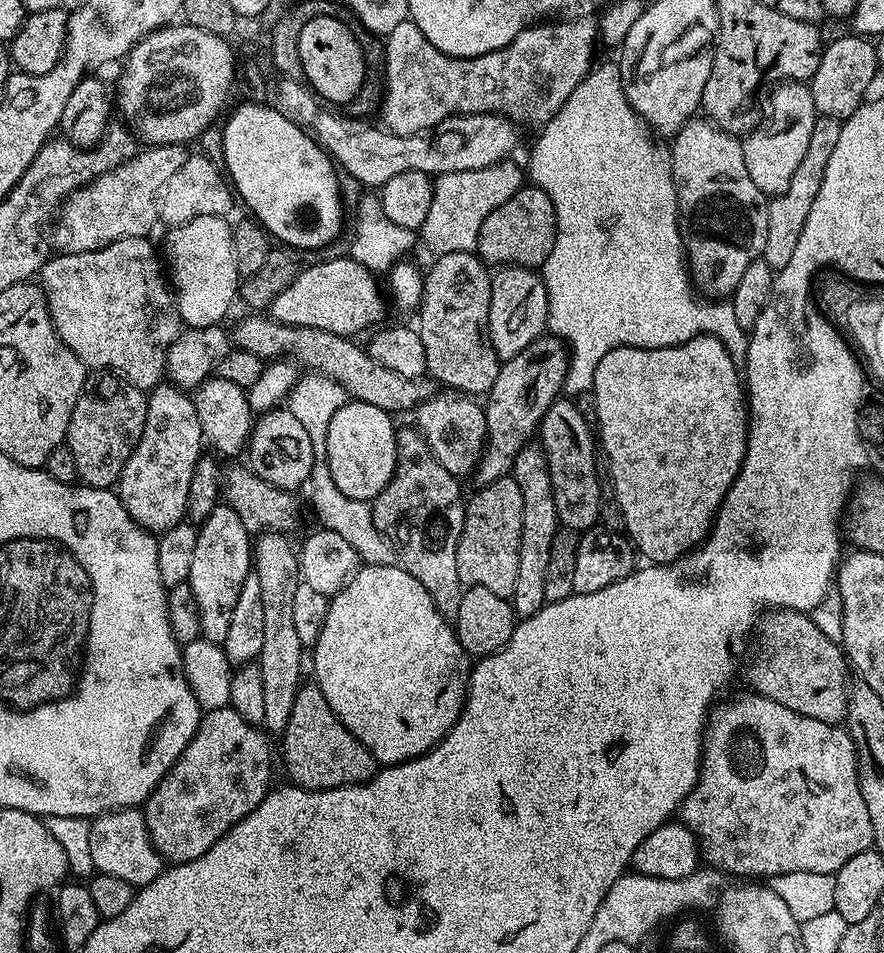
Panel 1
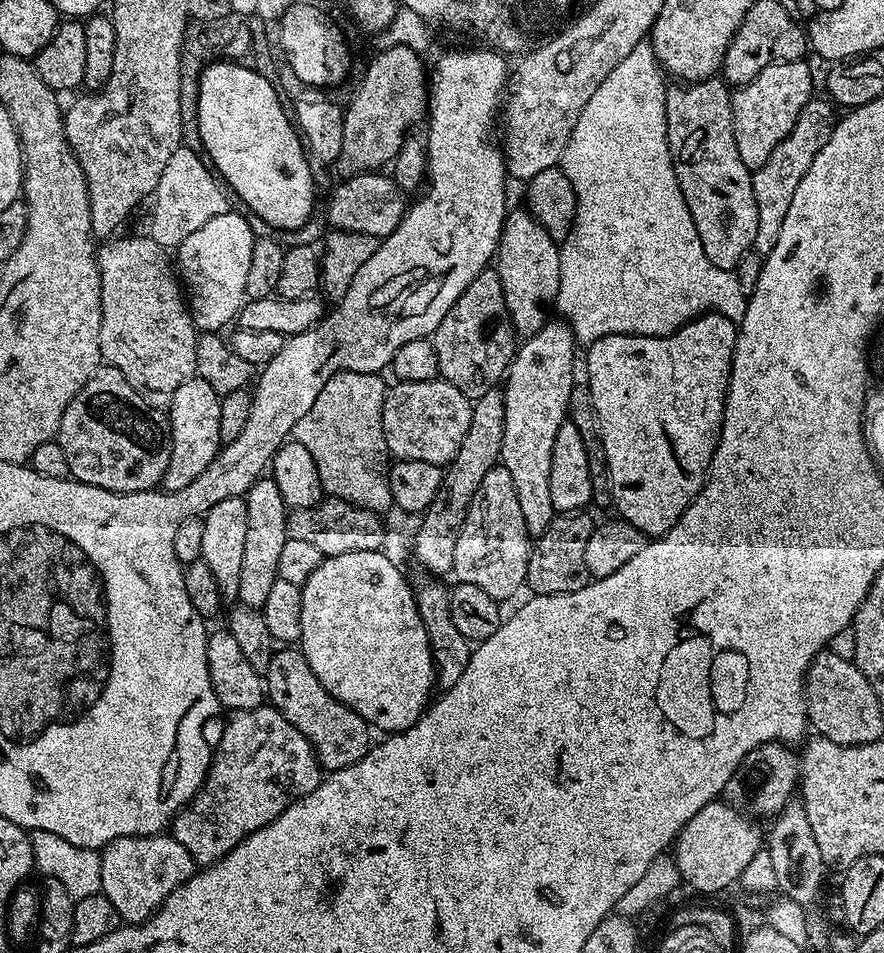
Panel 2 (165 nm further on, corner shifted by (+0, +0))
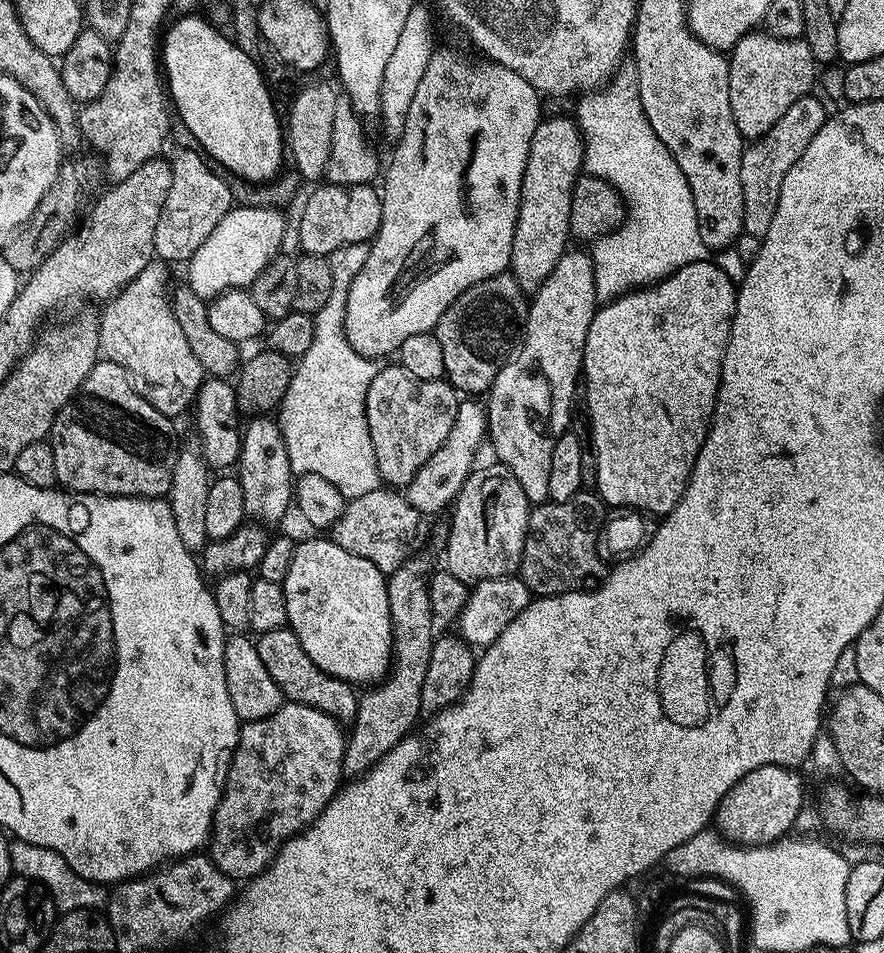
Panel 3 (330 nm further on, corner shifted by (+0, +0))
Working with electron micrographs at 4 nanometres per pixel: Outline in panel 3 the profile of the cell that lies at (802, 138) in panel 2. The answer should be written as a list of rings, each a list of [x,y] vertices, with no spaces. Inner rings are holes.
[[[815,95],[804,96],[764,136],[749,143],[742,154],[742,210],[744,211],[744,231],[763,237],[770,230],[770,222],[774,222],[774,210],[778,210],[780,187],[786,174],[806,154],[806,146],[814,139],[814,134],[822,130],[826,119],[824,104],[815,100]]]

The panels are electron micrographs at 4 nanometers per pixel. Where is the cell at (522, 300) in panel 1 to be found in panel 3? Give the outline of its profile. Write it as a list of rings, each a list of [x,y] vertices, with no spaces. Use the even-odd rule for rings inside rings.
[[[568,116],[541,119],[530,144],[510,265],[512,275],[528,294],[535,293],[546,282],[569,247],[573,192],[585,167],[586,147],[579,123]]]

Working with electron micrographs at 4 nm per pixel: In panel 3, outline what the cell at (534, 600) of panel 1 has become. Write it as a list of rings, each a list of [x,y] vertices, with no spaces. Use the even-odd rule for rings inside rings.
[[[565,251],[560,257],[560,261],[554,266],[554,270],[546,278],[546,282],[542,282],[542,286],[537,288],[531,297],[528,305],[528,318],[524,322],[524,333],[519,341],[518,347],[515,349],[514,355],[504,363],[502,370],[498,374],[498,378],[494,378],[491,388],[486,393],[486,423],[488,425],[487,439],[492,440],[492,448],[496,451],[495,459],[504,467],[510,470],[510,474],[514,474],[514,478],[518,478],[518,486],[522,486],[522,490],[526,494],[529,505],[545,503],[548,500],[548,491],[550,490],[550,454],[554,454],[554,442],[558,442],[558,438],[569,431],[570,424],[568,419],[572,416],[572,399],[576,396],[576,388],[578,392],[578,381],[582,376],[582,365],[584,363],[584,347],[586,346],[586,334],[590,330],[590,322],[594,318],[598,307],[598,297],[596,294],[596,263],[588,252],[572,252]]]

